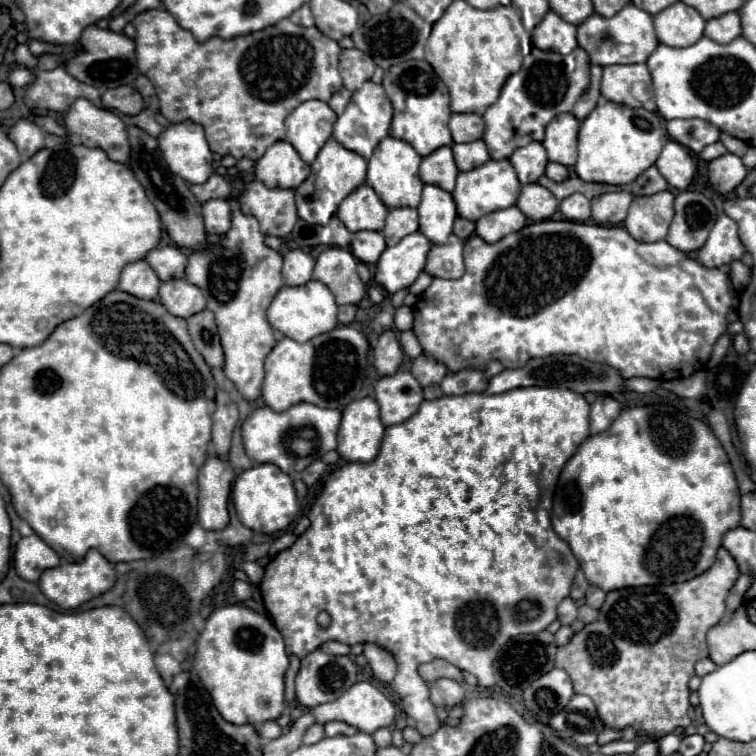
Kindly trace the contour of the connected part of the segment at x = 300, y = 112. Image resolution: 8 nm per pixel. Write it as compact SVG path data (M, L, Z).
M322 100L300 104L286 120L286 140L296 148L304 162L316 160L324 142L332 136L336 112Z

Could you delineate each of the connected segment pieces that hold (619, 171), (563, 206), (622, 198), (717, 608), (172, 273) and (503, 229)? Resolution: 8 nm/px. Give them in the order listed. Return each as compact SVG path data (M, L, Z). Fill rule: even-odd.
M602 102L580 124L578 162L574 170L584 182L626 186L658 160L664 144L662 138L666 138L666 132L662 118L656 112L628 108L616 102Z
M572 194L560 202L560 212L566 220L586 222L590 218L590 200L582 194Z
M630 190L610 192L598 198L592 198L592 220L596 224L608 224L608 226L622 224L632 204L632 198L634 196Z
M720 548L712 568L688 582L608 592L604 606L598 610L598 618L574 634L566 646L558 648L556 666L568 672L576 694L586 694L592 698L596 712L606 728L624 730L626 726L632 726L636 734L644 732L636 736L638 744L658 740L676 728L690 726L688 680L694 676L694 664L708 656L708 628L720 624L724 618L724 600L732 590L738 574L740 572L734 558L724 548Z
M158 246L146 254L146 260L162 282L184 278L186 256L176 246Z
M512 206L476 220L476 234L486 242L496 242L512 232L518 232L524 226L526 216L516 206Z

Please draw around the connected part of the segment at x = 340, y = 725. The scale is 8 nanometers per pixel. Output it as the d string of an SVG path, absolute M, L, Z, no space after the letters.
M328 722L326 726L324 726L324 736L352 736L352 734L356 734L358 730L356 728L352 728L352 726L348 726L348 724L344 724L344 722Z

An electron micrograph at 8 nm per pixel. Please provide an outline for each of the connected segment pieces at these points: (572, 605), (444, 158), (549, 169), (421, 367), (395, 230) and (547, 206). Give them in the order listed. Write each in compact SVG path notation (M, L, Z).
M564 598L558 606L558 620L566 626L570 626L574 620L576 620L576 614L578 614L578 608L576 608L576 602L572 598Z
M450 146L438 148L436 152L422 158L420 180L424 180L424 184L436 184L452 192L452 188L456 186L456 176L458 176L458 168Z
M550 162L550 164L546 166L546 176L548 176L550 180L554 180L554 182L562 182L562 180L568 178L568 168L562 166L562 164Z
M418 356L412 362L412 376L416 376L416 380L420 380L420 386L432 386L432 384L440 384L440 380L446 376L446 366L428 360L426 356Z
M394 208L386 216L386 226L382 230L386 244L394 246L404 236L418 230L418 212L414 208Z
M526 184L520 190L520 198L518 198L516 206L530 220L548 220L556 212L558 200L544 186L540 186L540 184Z

